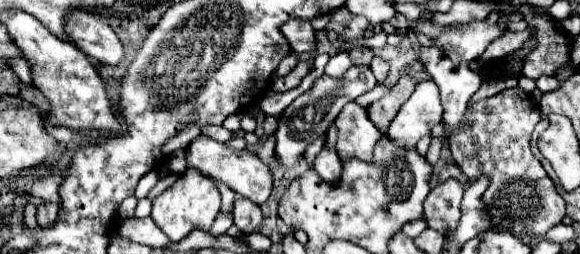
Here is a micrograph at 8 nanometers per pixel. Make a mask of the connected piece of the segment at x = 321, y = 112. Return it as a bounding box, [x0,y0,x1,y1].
[275,65,377,169]

